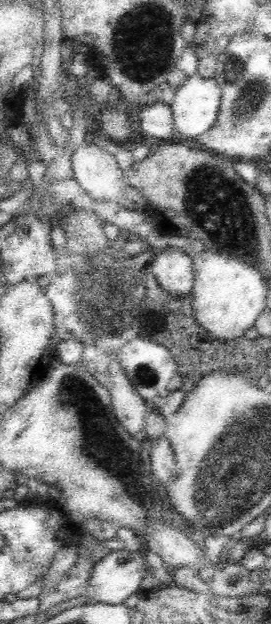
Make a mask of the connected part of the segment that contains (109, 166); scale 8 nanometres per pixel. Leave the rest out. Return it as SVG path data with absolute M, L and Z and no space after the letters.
M83 140L71 158L72 177L89 196L117 202L125 197L123 173L117 159L99 146Z

